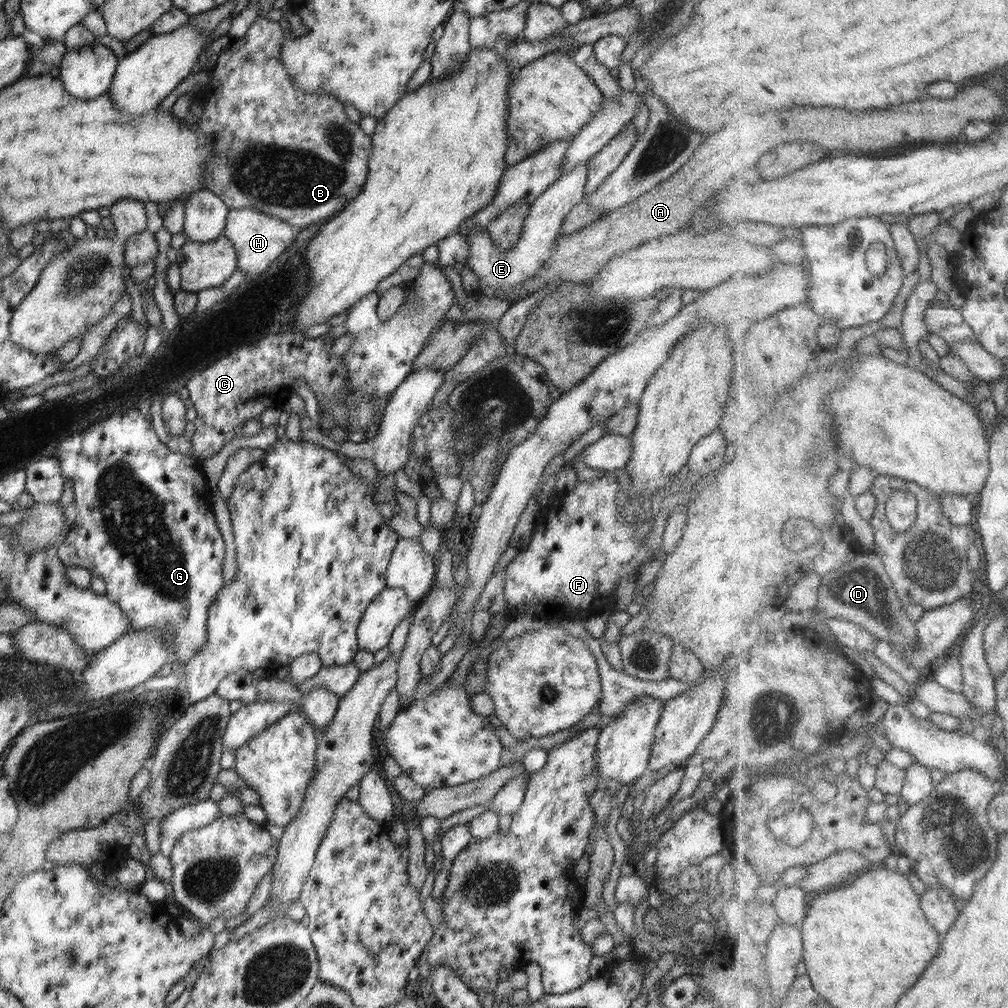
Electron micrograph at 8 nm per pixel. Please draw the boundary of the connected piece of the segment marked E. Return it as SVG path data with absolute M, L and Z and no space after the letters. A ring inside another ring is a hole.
M588 162L564 171L560 178L529 206L521 237L512 248L496 249L487 228L479 228L479 226L469 228L467 234L464 234L469 242L466 267L472 268L472 272L477 274L480 290L488 290L490 294L497 290L511 291L538 272L540 265L551 255L556 237L560 235L559 230L564 216L584 200L587 174Z

